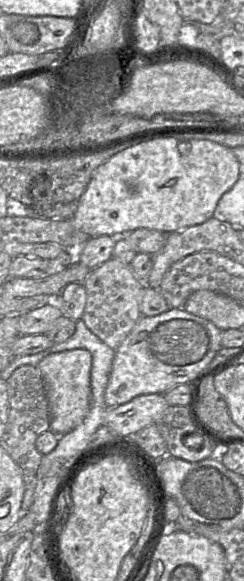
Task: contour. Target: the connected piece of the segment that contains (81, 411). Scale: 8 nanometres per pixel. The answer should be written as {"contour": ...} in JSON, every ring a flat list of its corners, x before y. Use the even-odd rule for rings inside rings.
{"contour":[[82,348,52,353,37,365,44,383,50,412,50,430,63,435,82,423,91,406,91,353]]}

